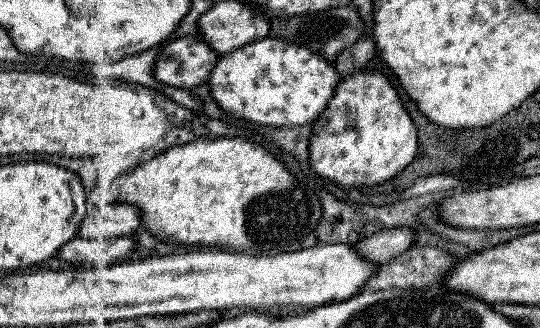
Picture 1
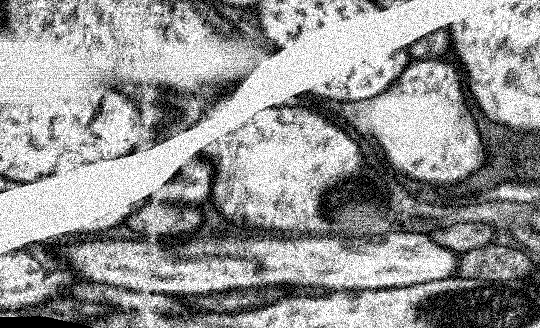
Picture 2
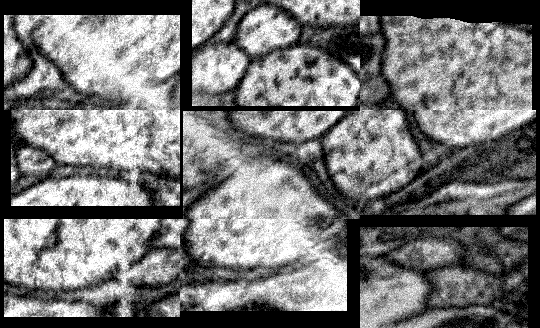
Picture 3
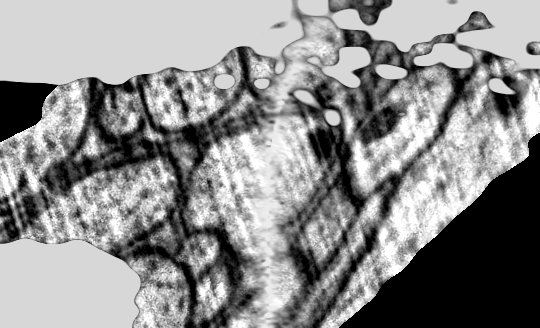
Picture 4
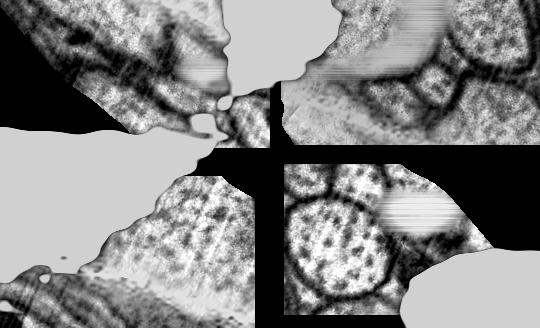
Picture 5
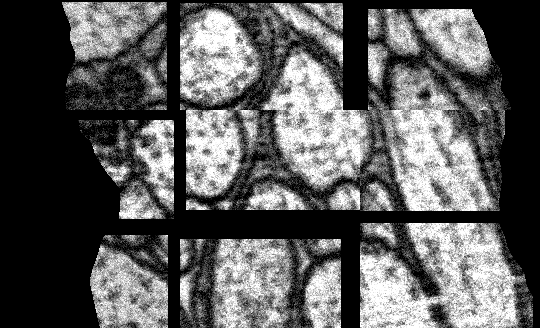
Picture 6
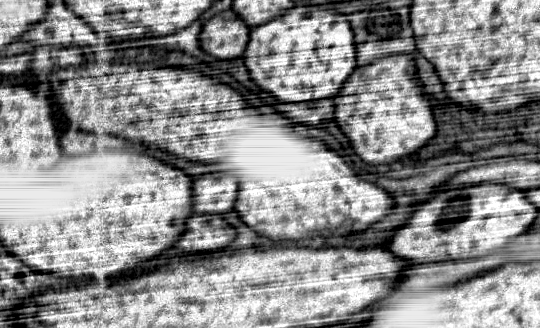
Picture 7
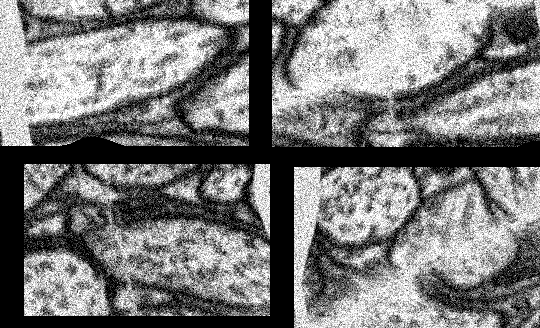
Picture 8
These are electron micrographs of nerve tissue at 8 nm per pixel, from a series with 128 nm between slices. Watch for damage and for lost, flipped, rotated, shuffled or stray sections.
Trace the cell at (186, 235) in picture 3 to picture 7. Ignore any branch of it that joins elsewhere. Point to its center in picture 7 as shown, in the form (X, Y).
(293, 190)

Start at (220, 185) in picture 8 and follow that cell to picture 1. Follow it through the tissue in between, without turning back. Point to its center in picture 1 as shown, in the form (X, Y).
(189, 61)

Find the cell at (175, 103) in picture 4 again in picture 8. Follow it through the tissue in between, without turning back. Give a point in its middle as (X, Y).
(368, 197)

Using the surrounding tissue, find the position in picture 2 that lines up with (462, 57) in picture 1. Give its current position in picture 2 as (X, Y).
(528, 55)

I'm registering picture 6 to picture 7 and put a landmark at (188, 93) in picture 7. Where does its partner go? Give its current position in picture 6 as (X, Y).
(227, 268)

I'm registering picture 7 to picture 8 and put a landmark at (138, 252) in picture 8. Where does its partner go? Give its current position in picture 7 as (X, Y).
(122, 96)

